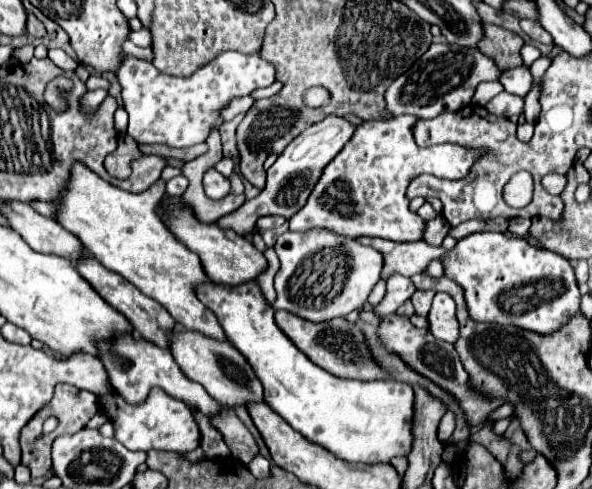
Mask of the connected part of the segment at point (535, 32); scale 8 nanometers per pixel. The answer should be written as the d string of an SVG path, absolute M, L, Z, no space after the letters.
M521 19L521 29L523 29L533 41L539 41L539 43L545 43L545 45L553 45L553 43L551 43L551 35L539 25L539 21L535 21L535 19Z

